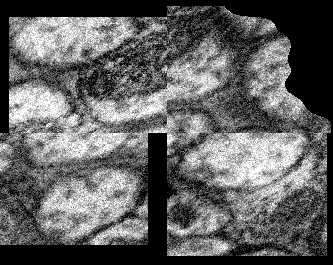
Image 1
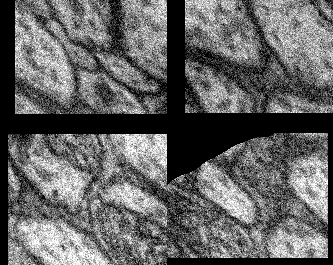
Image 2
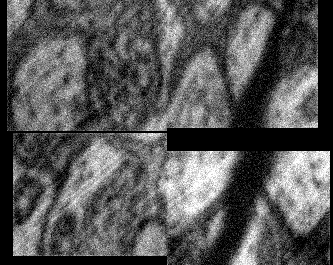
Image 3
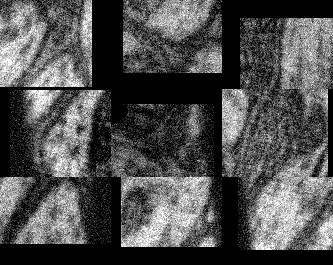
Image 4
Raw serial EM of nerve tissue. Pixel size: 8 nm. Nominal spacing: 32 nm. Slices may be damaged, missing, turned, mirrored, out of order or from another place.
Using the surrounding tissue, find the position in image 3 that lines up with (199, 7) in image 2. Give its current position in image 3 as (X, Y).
(206, 172)

